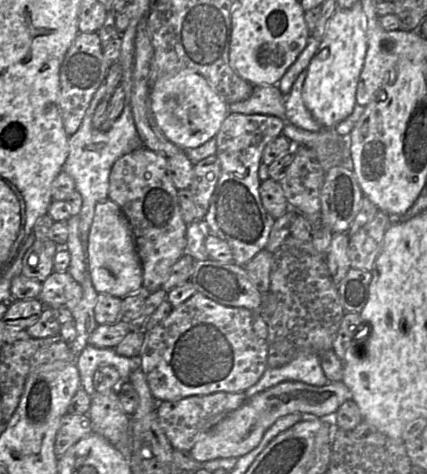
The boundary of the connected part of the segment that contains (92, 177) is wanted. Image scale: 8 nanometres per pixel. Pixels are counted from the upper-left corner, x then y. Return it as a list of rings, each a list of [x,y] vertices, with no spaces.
[[[105,79],[99,86],[99,88],[96,90],[94,93],[89,106],[85,112],[85,115],[83,117],[83,120],[80,124],[80,127],[78,130],[69,136],[68,138],[68,153],[67,157],[65,159],[65,162],[62,166],[62,171],[66,172],[69,174],[74,182],[75,182],[75,189],[80,193],[82,197],[82,207],[81,211],[78,214],[80,219],[79,219],[79,231],[80,231],[80,237],[81,241],[84,246],[84,250],[86,253],[86,262],[87,262],[87,244],[88,244],[88,235],[89,231],[91,228],[91,224],[93,222],[94,214],[95,214],[95,208],[96,205],[99,204],[100,202],[106,200],[108,198],[108,190],[109,190],[109,175],[111,168],[115,161],[120,158],[121,156],[128,154],[132,152],[135,149],[143,147],[143,143],[139,137],[139,134],[136,130],[135,124],[134,124],[134,118],[131,110],[131,93],[132,93],[132,83],[130,86],[130,97],[125,97],[126,99],[126,106],[123,108],[123,113],[113,122],[109,130],[107,131],[101,131],[99,129],[96,129],[92,125],[92,118],[94,111],[100,101],[102,100],[103,96],[106,93],[106,85],[105,85]]]

